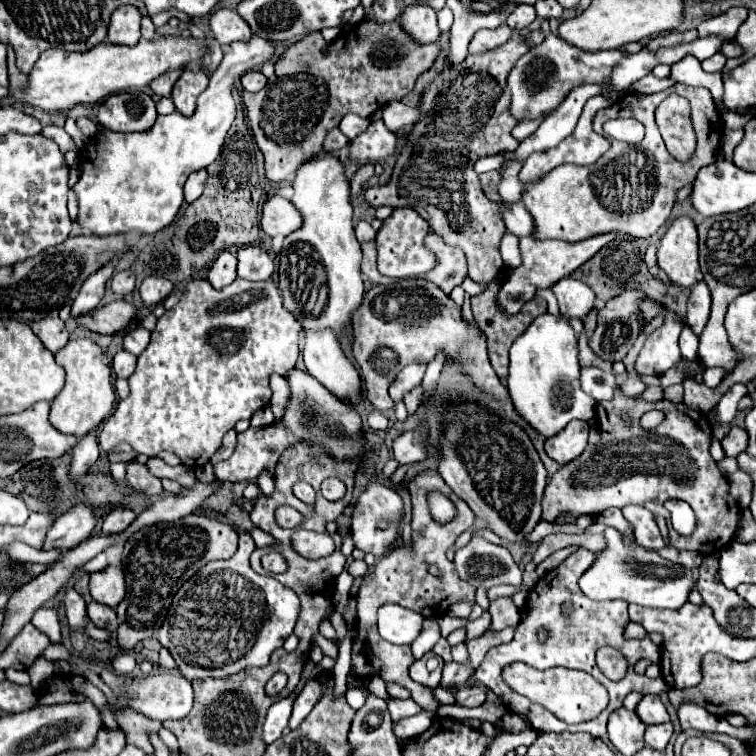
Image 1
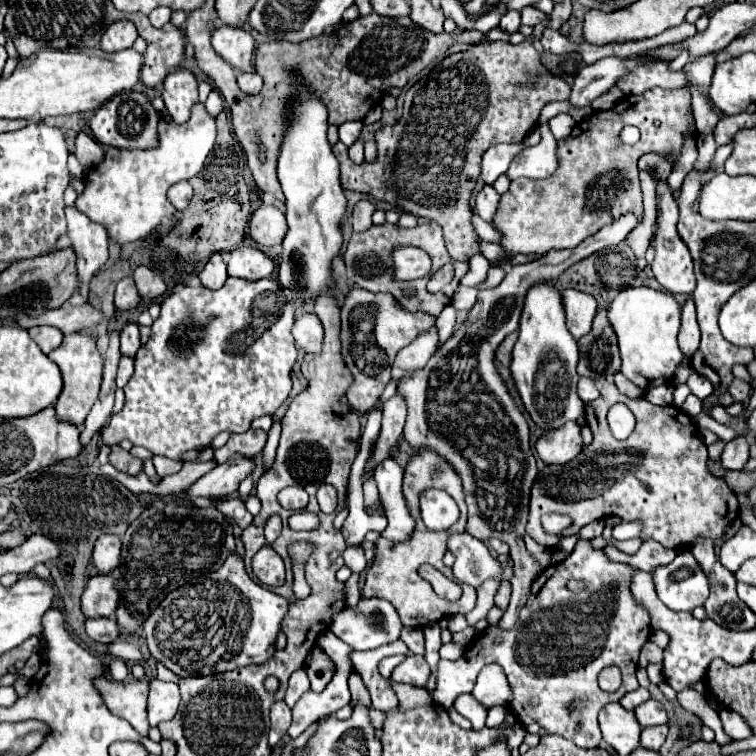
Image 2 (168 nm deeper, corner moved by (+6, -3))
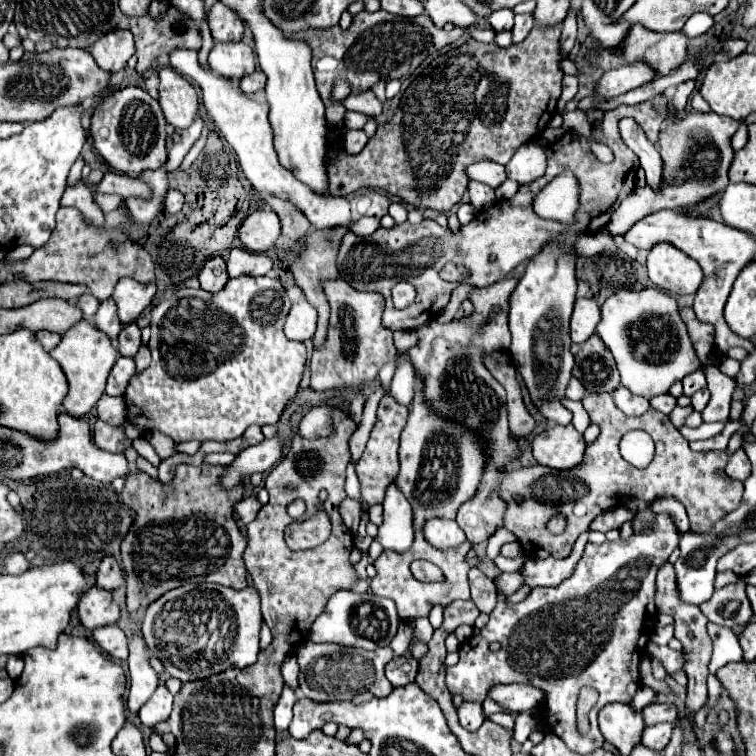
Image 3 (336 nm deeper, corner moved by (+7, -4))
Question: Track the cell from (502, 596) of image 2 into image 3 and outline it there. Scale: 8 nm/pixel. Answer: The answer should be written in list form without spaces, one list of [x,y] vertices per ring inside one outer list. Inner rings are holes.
[[[501,573],[497,577],[497,587],[501,591],[505,591],[505,595],[513,595],[523,583],[525,583],[525,579],[519,573]]]

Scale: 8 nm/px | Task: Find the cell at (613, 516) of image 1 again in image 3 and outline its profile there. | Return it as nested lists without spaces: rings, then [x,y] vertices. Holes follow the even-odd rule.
[[[647,645],[647,653],[663,663],[663,669],[671,675],[683,667],[683,653],[677,653],[669,647],[659,647],[659,645]]]

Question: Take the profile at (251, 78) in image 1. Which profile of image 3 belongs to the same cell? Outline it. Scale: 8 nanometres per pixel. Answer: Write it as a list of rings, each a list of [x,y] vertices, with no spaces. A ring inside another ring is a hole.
[[[255,71],[255,73],[251,73],[251,75],[245,75],[239,83],[241,83],[241,89],[247,93],[247,95],[255,95],[255,93],[259,93],[259,91],[263,91],[263,87],[265,87],[265,73],[263,71]]]

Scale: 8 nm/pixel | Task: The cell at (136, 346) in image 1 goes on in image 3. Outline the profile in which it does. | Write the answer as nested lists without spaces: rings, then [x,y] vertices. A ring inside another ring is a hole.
[[[129,323],[121,329],[119,333],[119,353],[123,357],[133,357],[141,347],[141,329],[137,327],[137,323]]]

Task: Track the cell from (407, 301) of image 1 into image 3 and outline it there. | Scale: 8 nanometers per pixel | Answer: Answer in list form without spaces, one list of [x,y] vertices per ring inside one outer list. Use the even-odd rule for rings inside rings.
[[[327,279],[321,281],[323,293],[331,307],[327,337],[321,347],[313,349],[313,369],[309,389],[327,391],[337,387],[355,387],[373,381],[379,369],[391,361],[397,353],[393,345],[393,331],[385,331],[381,327],[381,313],[385,307],[385,299],[377,293],[361,293],[349,287],[343,279]]]

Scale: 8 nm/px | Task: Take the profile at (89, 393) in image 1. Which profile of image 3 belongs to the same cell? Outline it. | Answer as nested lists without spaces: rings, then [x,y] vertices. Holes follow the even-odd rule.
[[[81,319],[69,331],[65,331],[61,343],[49,355],[61,365],[61,369],[69,381],[69,393],[63,401],[65,411],[71,413],[73,417],[85,417],[93,409],[93,405],[99,401],[99,397],[103,395],[107,375],[109,375],[111,367],[115,365],[119,351],[113,347],[111,339],[101,329],[97,329],[95,325]]]

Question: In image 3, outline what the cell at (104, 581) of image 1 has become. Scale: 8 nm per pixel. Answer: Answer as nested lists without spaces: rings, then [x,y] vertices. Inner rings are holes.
[[[91,587],[91,591],[87,591],[81,597],[77,613],[83,627],[89,631],[97,627],[105,627],[105,625],[115,625],[121,615],[119,605],[113,601],[111,593],[101,591],[99,587]]]

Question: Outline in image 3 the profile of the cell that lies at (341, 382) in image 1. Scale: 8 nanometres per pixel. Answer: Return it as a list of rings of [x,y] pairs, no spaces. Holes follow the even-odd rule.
[[[299,299],[293,303],[287,321],[285,335],[293,341],[307,341],[313,337],[317,325],[317,311],[307,299]]]

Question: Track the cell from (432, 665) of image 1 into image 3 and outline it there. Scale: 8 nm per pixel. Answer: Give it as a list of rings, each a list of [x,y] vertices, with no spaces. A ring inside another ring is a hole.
[[[395,657],[385,667],[385,675],[393,687],[403,687],[413,683],[417,671],[419,671],[419,663],[413,657]]]

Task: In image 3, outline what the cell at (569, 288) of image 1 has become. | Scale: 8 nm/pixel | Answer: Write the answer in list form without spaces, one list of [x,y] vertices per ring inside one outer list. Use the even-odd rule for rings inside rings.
[[[577,299],[571,317],[571,341],[585,343],[595,333],[599,321],[601,321],[599,305],[593,299]]]

